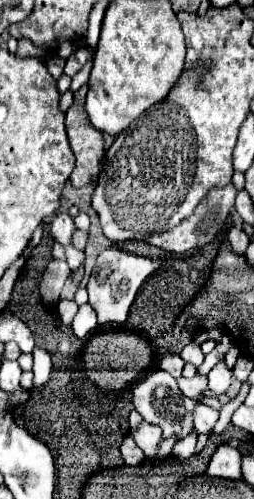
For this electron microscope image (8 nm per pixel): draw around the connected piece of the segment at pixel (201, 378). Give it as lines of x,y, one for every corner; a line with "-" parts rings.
195,375
193,379
183,379
183,377
179,377
177,379
177,383
179,383
179,389
183,391
183,395
185,397
191,397
191,399
195,399
195,401
199,401
203,395
205,395
205,391
209,389
207,387
207,375

